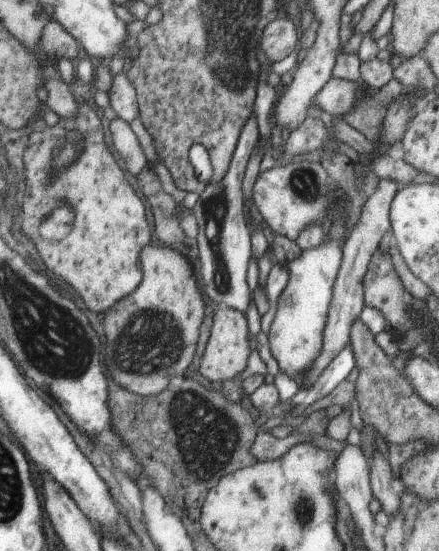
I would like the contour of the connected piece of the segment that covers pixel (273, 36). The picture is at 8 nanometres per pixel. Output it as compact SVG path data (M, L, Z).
M284 16L276 18L267 25L261 48L271 64L287 58L298 48L299 34L295 28L295 24Z

